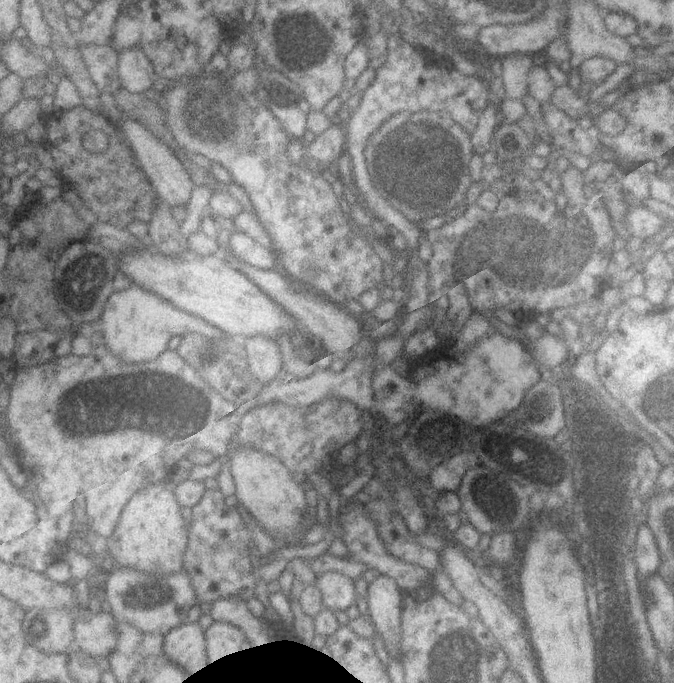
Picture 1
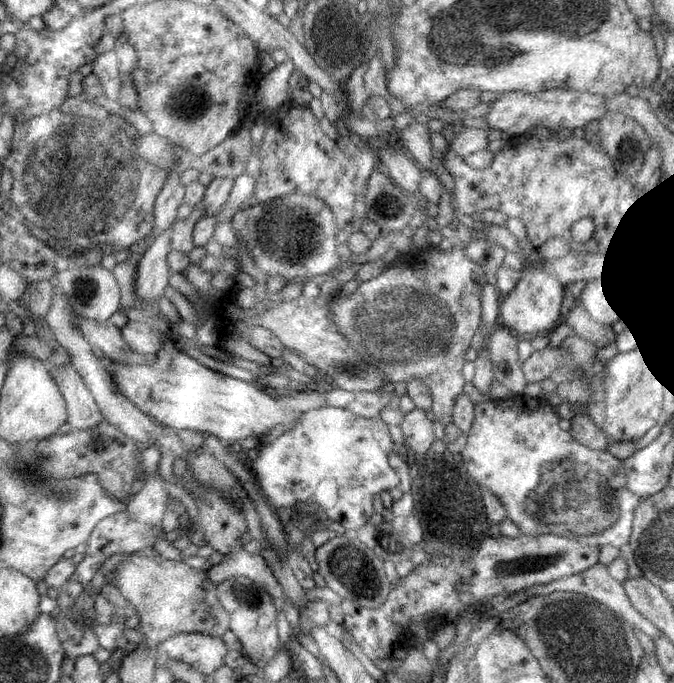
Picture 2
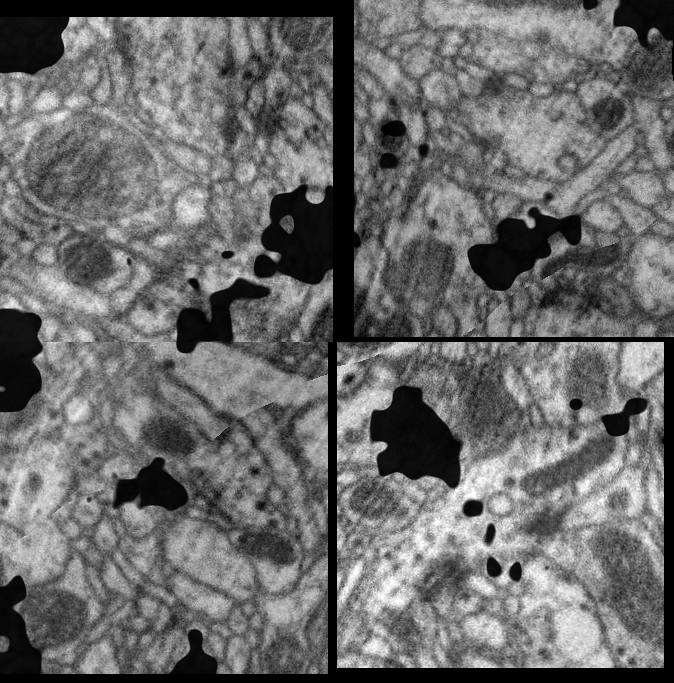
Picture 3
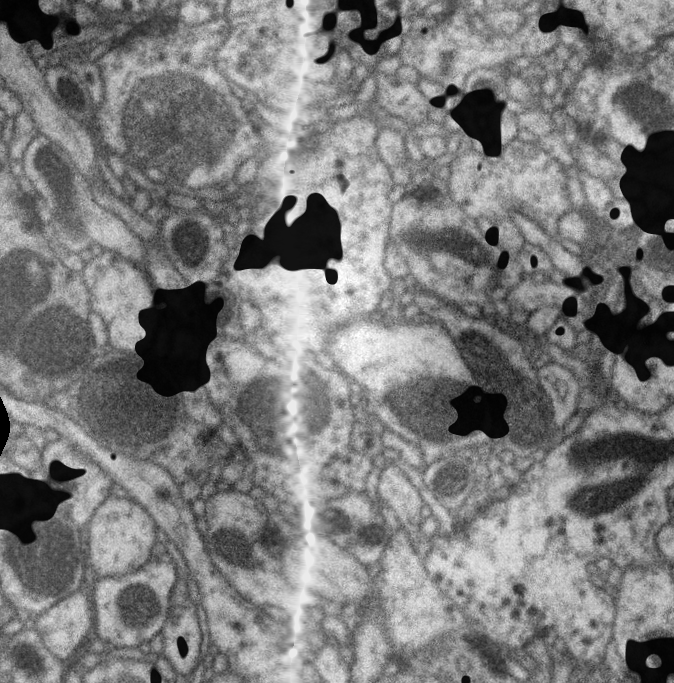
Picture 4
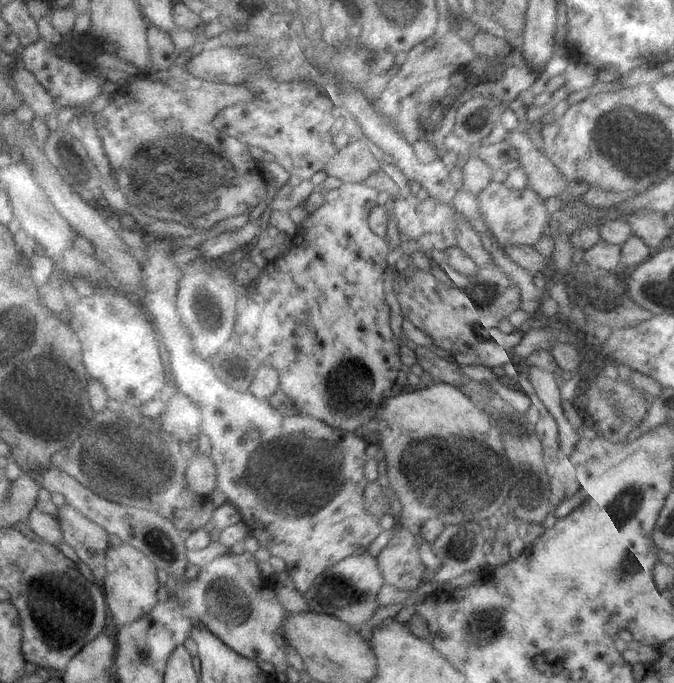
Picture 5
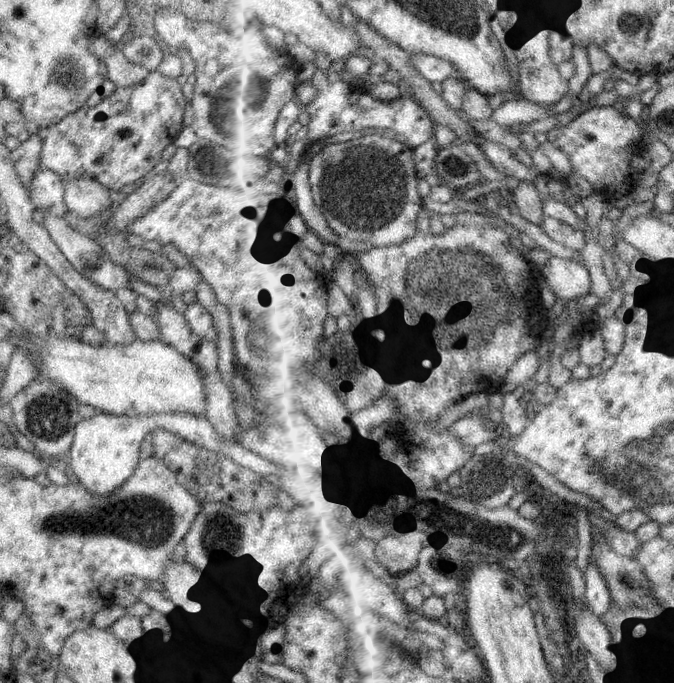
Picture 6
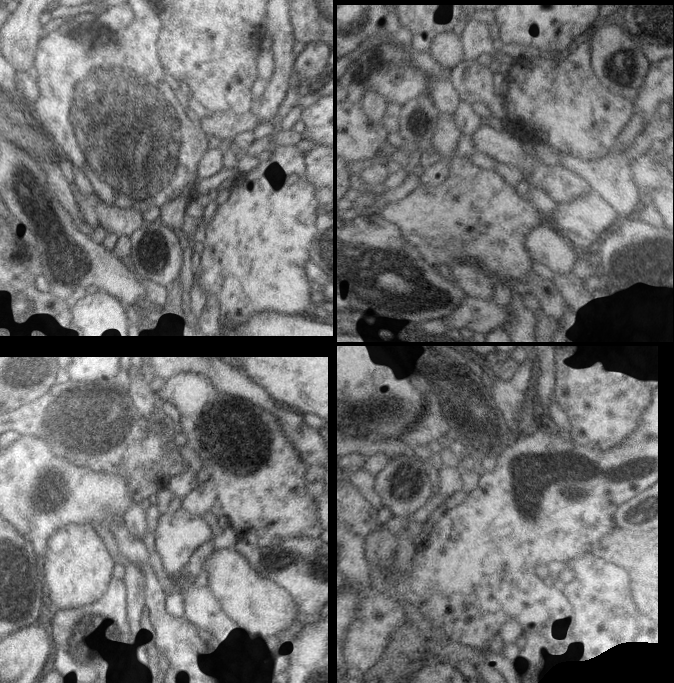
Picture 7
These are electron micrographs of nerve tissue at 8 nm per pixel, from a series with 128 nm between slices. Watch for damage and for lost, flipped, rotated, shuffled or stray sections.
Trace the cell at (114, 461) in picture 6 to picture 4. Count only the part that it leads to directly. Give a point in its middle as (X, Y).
(122, 293)

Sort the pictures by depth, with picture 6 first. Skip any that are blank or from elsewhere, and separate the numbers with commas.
6, 1, 2, 3, 7, 4, 5

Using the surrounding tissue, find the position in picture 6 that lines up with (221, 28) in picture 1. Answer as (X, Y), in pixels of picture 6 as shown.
(162, 122)

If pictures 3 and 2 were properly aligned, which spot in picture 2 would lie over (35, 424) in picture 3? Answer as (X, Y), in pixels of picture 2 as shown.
(59, 485)

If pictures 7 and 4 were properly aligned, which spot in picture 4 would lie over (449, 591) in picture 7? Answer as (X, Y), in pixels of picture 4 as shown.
(487, 583)

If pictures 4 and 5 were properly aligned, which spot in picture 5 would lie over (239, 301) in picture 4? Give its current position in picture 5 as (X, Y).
(259, 354)

